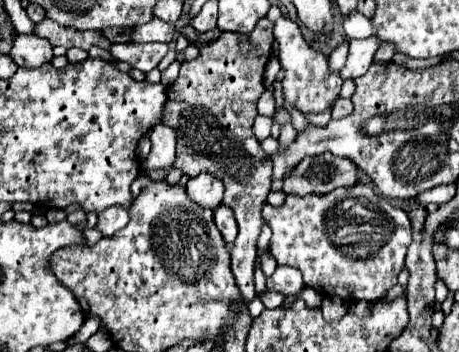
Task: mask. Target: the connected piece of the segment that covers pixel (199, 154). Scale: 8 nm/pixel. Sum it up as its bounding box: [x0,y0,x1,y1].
[162,18,272,304]

